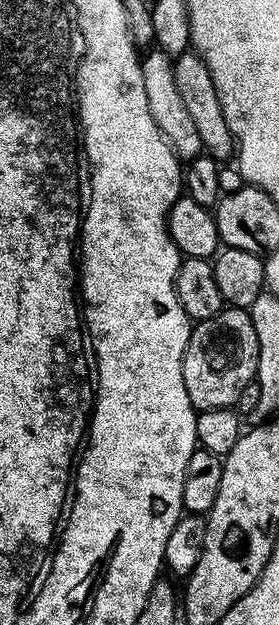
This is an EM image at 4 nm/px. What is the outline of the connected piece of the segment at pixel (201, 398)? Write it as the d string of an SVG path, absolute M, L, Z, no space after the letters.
M226 306L215 318L196 321L192 325L189 341L185 347L183 366L183 386L187 386L187 398L191 398L197 412L233 408L239 394L243 394L243 386L254 383L259 362L259 338L255 334L252 315L244 308Z

